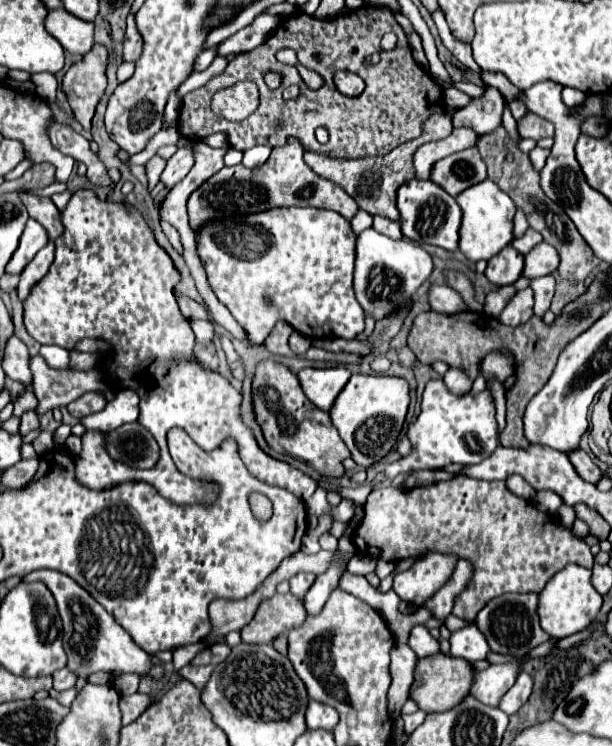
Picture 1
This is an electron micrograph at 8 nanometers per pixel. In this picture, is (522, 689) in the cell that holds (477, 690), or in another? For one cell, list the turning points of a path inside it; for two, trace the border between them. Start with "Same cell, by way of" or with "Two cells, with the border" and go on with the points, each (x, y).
Two cells, with the border (500, 707), (500, 702), (502, 701), (504, 694), (508, 692), (508, 690), (512, 688), (512, 686), (516, 683), (516, 679), (519, 675), (519, 672)

